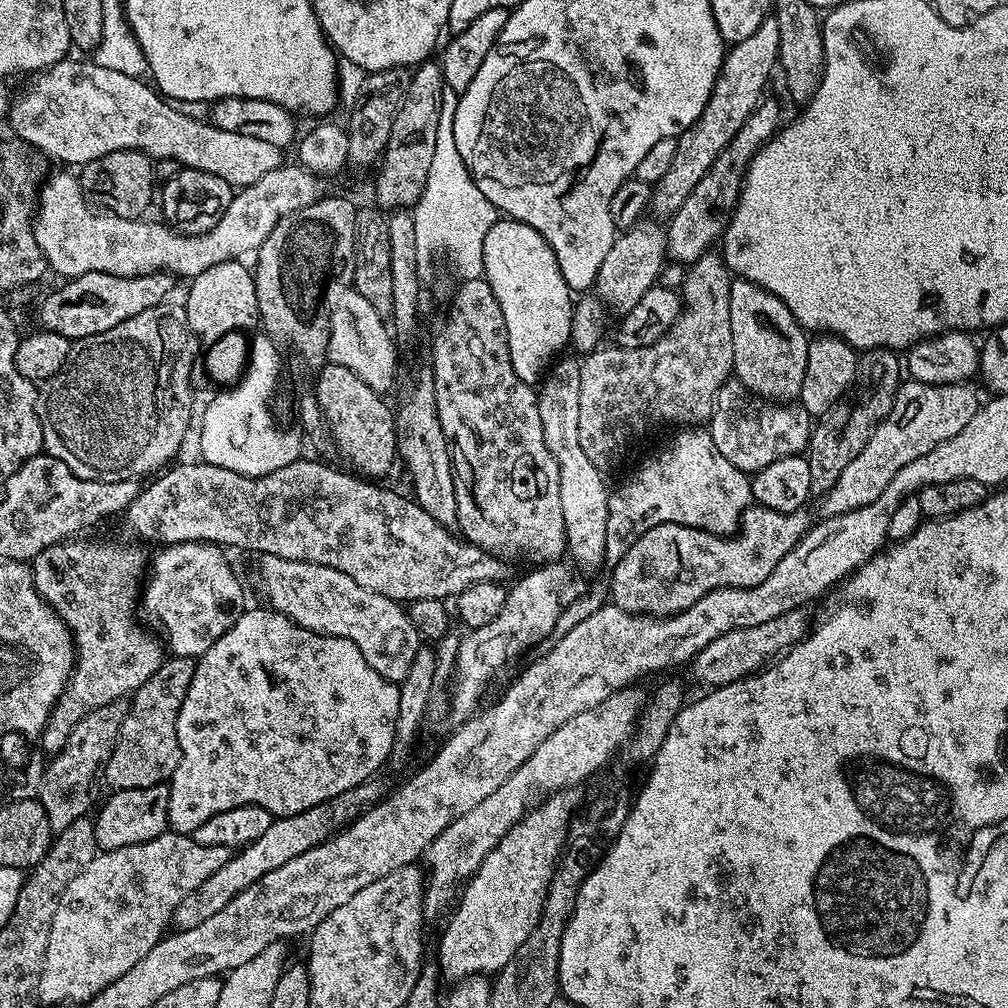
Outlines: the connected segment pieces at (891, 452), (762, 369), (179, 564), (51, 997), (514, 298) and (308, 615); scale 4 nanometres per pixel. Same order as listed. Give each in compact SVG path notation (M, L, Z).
M905 379L896 392L894 406L881 420L874 434L870 434L870 442L858 450L858 458L854 458L854 462L850 462L850 466L838 474L838 482L834 482L834 486L819 501L823 515L846 514L874 502L874 498L878 498L878 494L890 486L890 478L894 478L902 466L914 462L914 458L922 458L922 454L930 454L934 446L942 446L942 442L954 438L954 434L958 434L958 430L962 430L962 426L974 418L981 406L982 397L976 393L974 385L972 382L927 384Z
M733 279L730 286L730 334L734 342L732 371L735 379L743 382L751 392L766 400L792 402L802 390L802 378L806 378L806 350L809 333L790 314L786 302L779 300L772 292L749 280Z
M187 540L159 550L161 552L153 560L151 557L150 571L142 588L143 611L145 608L150 615L160 619L164 627L163 639L171 655L198 658L206 654L206 650L210 650L246 610L244 588L232 573L221 545Z
M163 832L150 842L134 846L122 846L118 850L101 851L68 883L60 896L58 910L54 910L54 922L50 922L50 938L42 953L40 981L36 987L39 1003L64 1004L67 1000L83 1002L96 996L110 982L122 978L134 962L146 958L150 950L165 935L172 924L174 910L206 878L213 876L234 855L226 846L198 846L190 834Z
M507 218L497 219L497 222L490 228L489 233L486 234L486 239L483 242L483 279L486 280L494 296L498 300L499 309L502 310L502 316L506 320L507 328L507 344L510 346L510 358L511 366L514 367L514 372L518 378L526 382L527 384L537 385L547 373L547 370L551 367L557 350L562 349L564 346L571 341L572 335L572 314L574 311L574 298L572 295L571 288L566 286L565 278L562 276L560 268L558 268L557 259L554 258L553 248L549 246L544 238L532 226L528 226L525 223L518 222L517 220L510 220Z
M261 555L259 560L260 584L264 587L265 598L268 599L265 600L267 607L290 618L298 626L354 642L354 646L362 650L362 658L366 658L366 662L370 662L370 666L374 666L374 670L384 678L392 683L404 680L407 671L410 670L410 663L422 646L422 637L399 601L386 598L382 594L374 594L374 590L368 590L364 586L358 586L358 582L354 582L350 574L342 574L342 570L334 570L330 566L266 555Z

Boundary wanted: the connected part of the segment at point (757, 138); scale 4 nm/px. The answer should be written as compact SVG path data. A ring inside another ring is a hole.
M767 102L757 104L750 118L746 118L742 130L738 130L732 141L722 150L722 154L714 158L714 166L710 166L710 170L702 174L698 186L690 190L686 202L682 202L682 206L678 206L678 210L667 221L664 237L665 253L669 261L683 266L692 264L715 245L712 244L715 240L717 243L723 237L724 225L736 209L736 199L740 196L740 187L744 185L744 172L749 162L757 150L776 135L781 124L778 105Z

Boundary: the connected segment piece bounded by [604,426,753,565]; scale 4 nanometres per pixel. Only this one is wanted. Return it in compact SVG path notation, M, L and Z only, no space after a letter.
M688 426L657 456L648 456L625 484L608 493L604 559L614 565L646 530L663 524L704 528L716 536L735 533L744 511L753 503L749 473L740 472L714 446L711 431Z

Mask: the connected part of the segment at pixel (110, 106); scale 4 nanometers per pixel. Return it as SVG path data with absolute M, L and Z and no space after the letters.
M65 58L41 71L35 77L37 80L21 94L20 100L13 99L10 104L10 121L16 131L13 133L49 161L61 160L64 166L83 166L94 162L94 158L102 158L118 150L138 150L152 157L153 161L173 160L183 167L214 174L233 190L250 186L258 182L258 178L266 178L270 170L280 167L282 150L278 146L270 146L270 142L262 142L259 138L250 138L250 134L233 134L231 130L214 126L207 119L195 120L179 112L175 103L165 99L151 83L143 84L145 81L139 76L106 70L106 66L98 66L88 58L72 59Z

